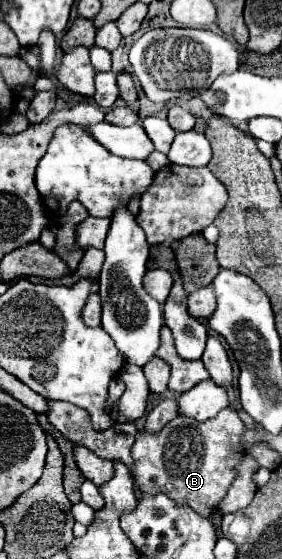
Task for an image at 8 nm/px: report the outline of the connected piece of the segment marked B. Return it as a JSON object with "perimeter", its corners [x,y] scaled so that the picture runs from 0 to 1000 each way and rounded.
{"perimeter":[[[794,730],[766,748],[695,755],[660,744],[624,744],[560,776],[489,776],[468,798],[468,819],[482,830],[482,866],[511,880],[589,884],[631,902],[660,902],[716,923],[745,923],[766,902],[801,887],[816,862],[830,859],[837,826],[865,816],[851,791],[851,769],[865,758],[837,733]]]}

